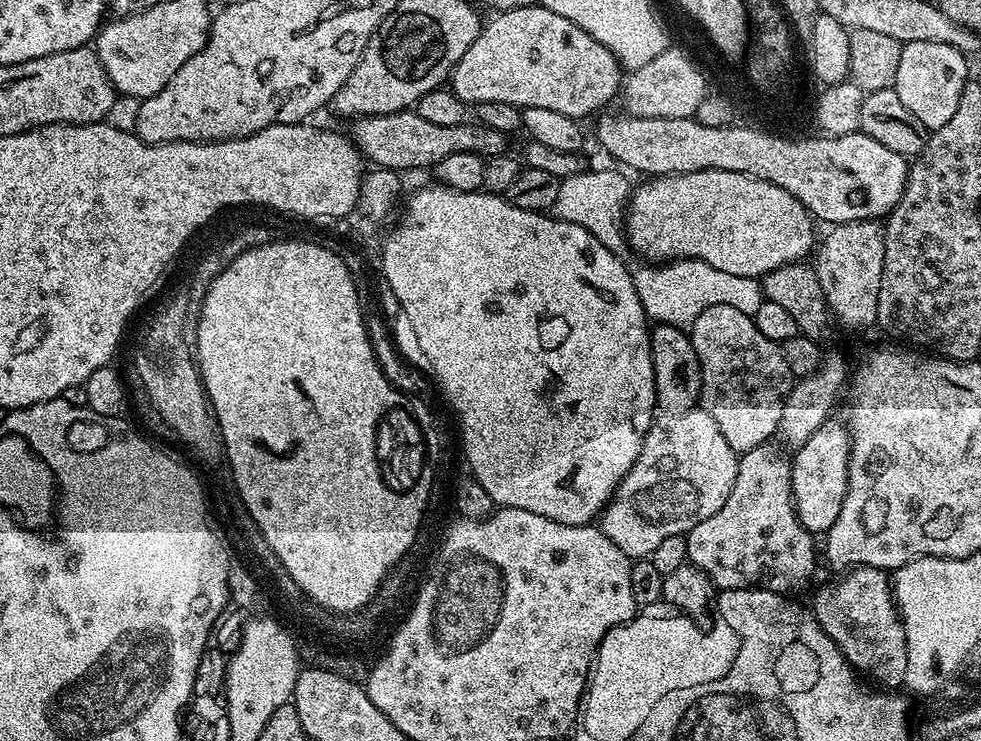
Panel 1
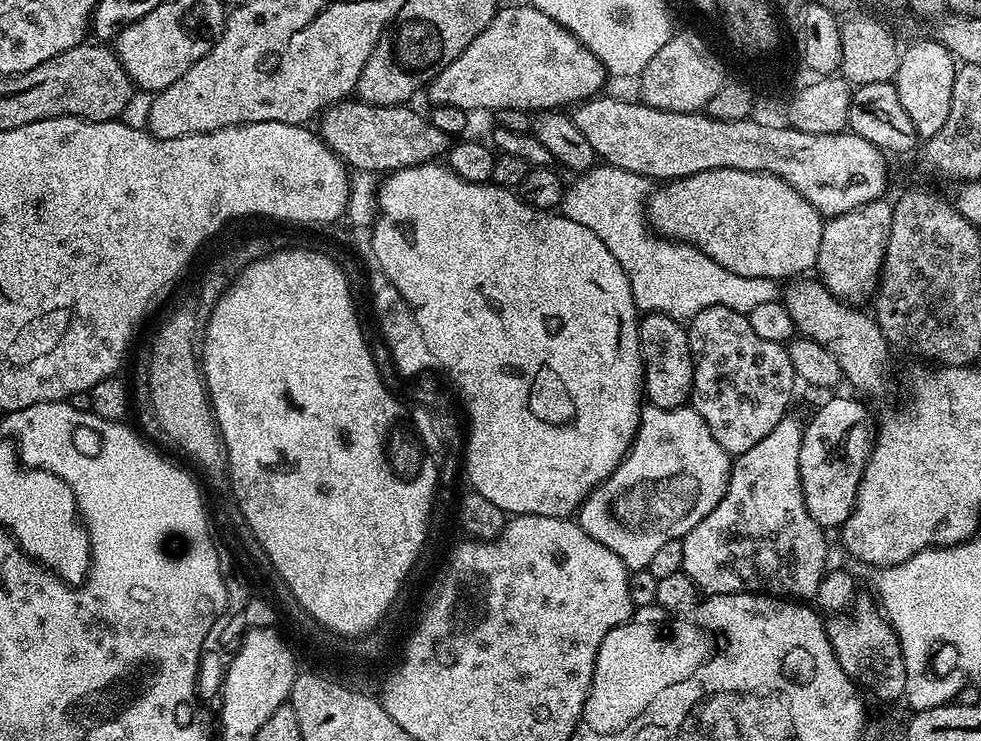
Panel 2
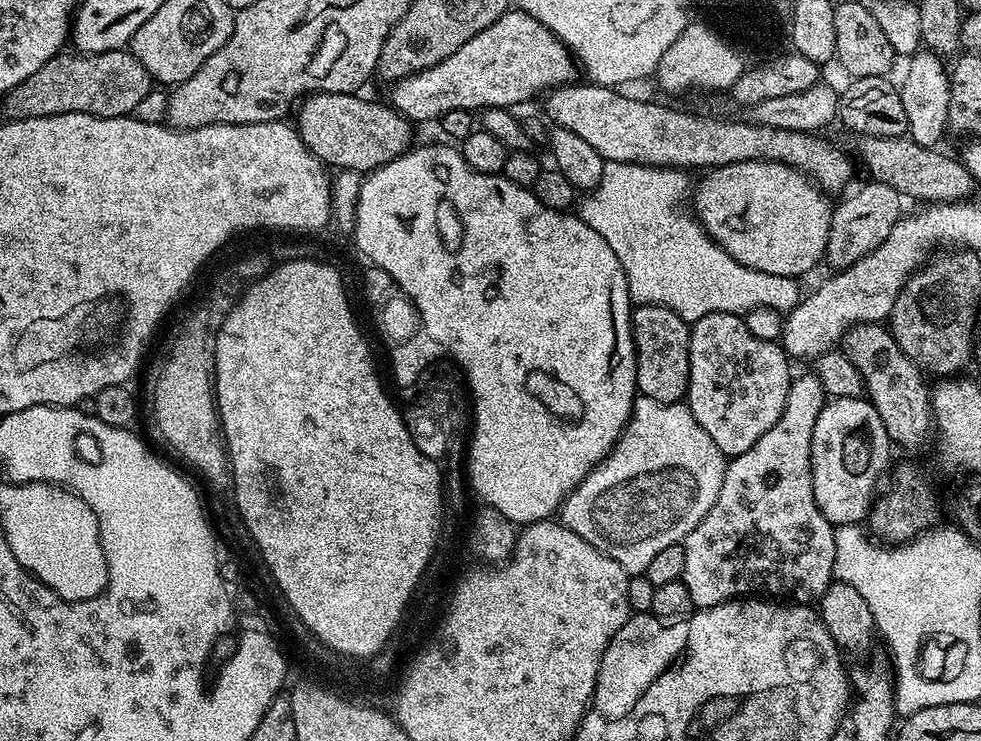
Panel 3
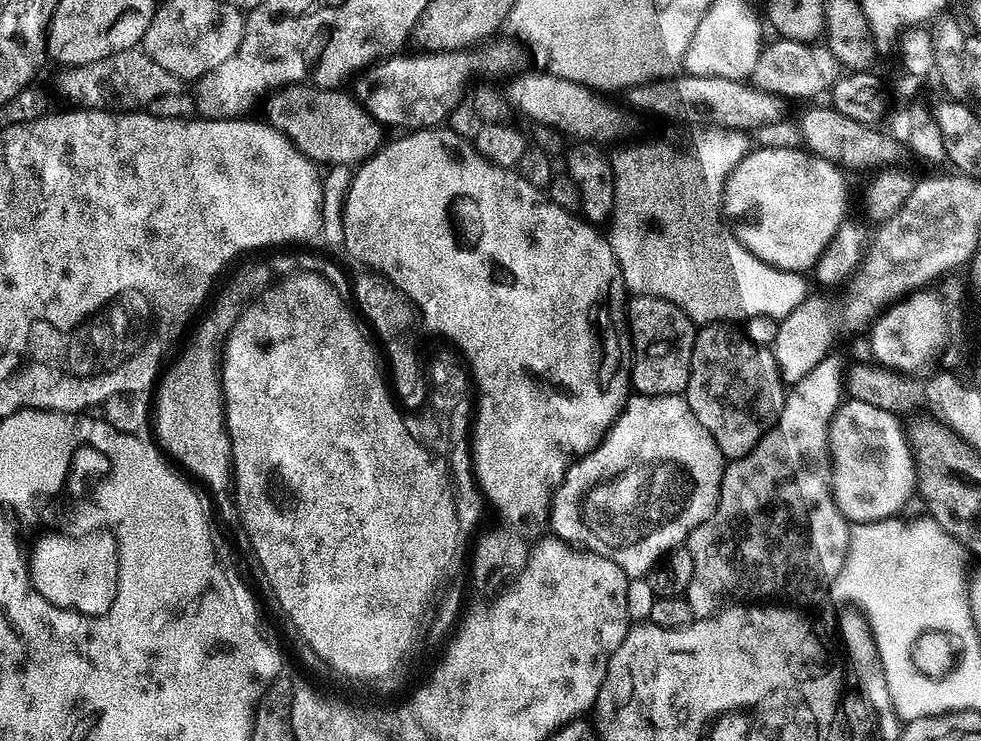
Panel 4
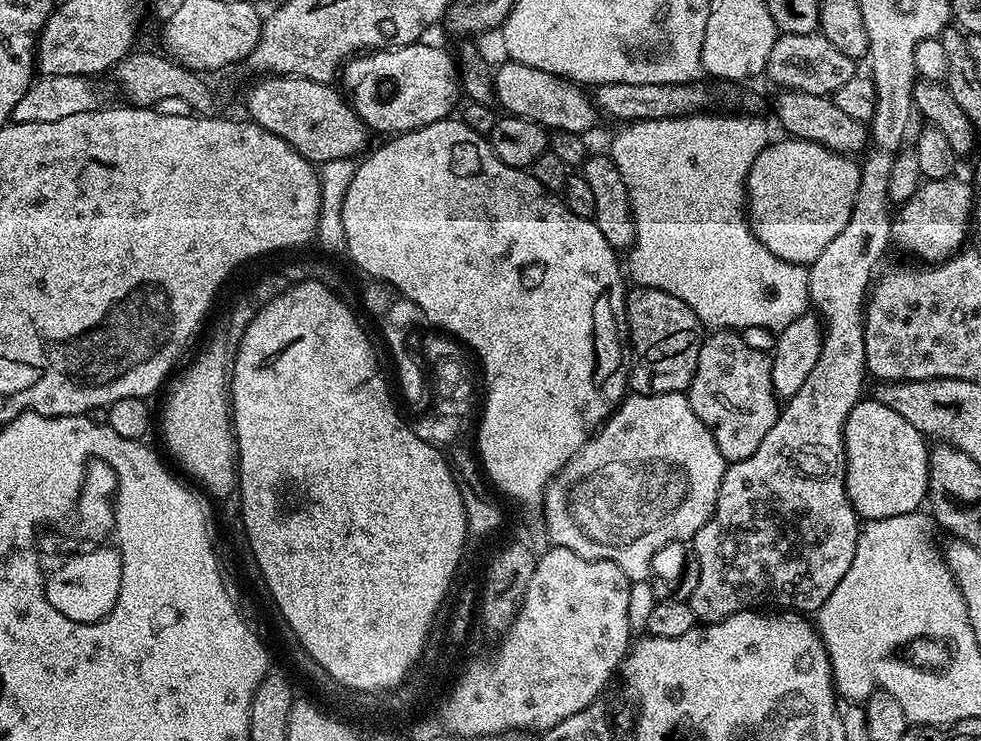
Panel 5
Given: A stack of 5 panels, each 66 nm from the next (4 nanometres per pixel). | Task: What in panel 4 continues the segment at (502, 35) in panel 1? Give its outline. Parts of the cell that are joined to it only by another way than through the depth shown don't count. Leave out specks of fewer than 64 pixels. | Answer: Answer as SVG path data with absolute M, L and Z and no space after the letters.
M497 39L488 56L480 50L461 50L459 52L424 52L416 54L420 56L400 56L402 54L392 54L387 58L375 63L367 69L355 81L356 89L354 95L365 110L372 115L382 126L389 129L400 128L396 130L427 130L443 125L447 121L451 112L462 103L466 93L469 91L468 83L475 78L479 72L484 72L488 64L492 68L497 68L500 72L508 72L520 60L520 48L516 44L511 44L508 40Z

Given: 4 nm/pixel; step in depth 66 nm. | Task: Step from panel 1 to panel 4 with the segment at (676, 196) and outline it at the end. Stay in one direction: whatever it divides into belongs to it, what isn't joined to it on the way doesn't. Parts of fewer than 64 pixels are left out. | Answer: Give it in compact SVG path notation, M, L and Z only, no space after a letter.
M797 146L797 148L760 148L757 152L756 149L749 151L748 155L744 156L739 163L732 167L732 171L728 173L724 181L722 191L723 219L730 225L730 231L736 237L736 241L748 250L754 258L758 258L772 268L781 268L784 272L807 273L807 268L808 271L815 269L818 258L824 253L826 246L834 238L836 231L840 229L840 225L845 223L844 211L848 208L848 184L844 181L844 176L845 173L836 165L831 164L826 158L813 156L811 152L800 146Z

